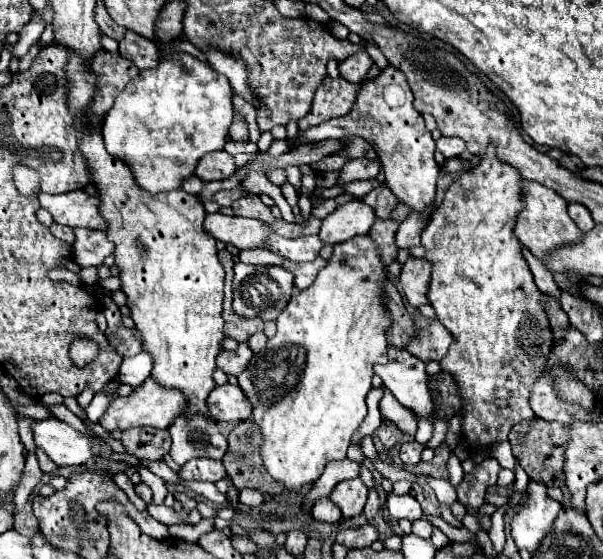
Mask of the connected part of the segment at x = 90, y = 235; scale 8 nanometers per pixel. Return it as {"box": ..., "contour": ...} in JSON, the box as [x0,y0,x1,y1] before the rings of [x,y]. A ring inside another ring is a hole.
{"box":[72,229,114,267],"contour":[[[76,229],[76,243],[72,247],[74,247],[74,261],[80,267],[92,267],[90,263],[102,265],[102,261],[114,253],[114,243],[106,237],[104,231]]]}

